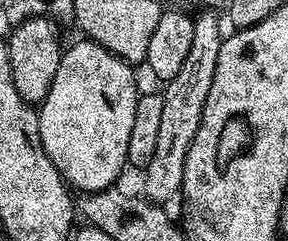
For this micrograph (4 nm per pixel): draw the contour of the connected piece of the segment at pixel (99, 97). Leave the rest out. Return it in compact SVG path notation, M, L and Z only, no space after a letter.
M85 37L79 40L63 50L60 69L56 69L56 77L52 77L52 85L37 108L38 132L44 153L48 153L52 165L56 165L67 184L75 192L89 193L115 186L122 170L127 170L128 137L132 134L140 88L134 80L135 68L131 64L125 63L104 45Z

